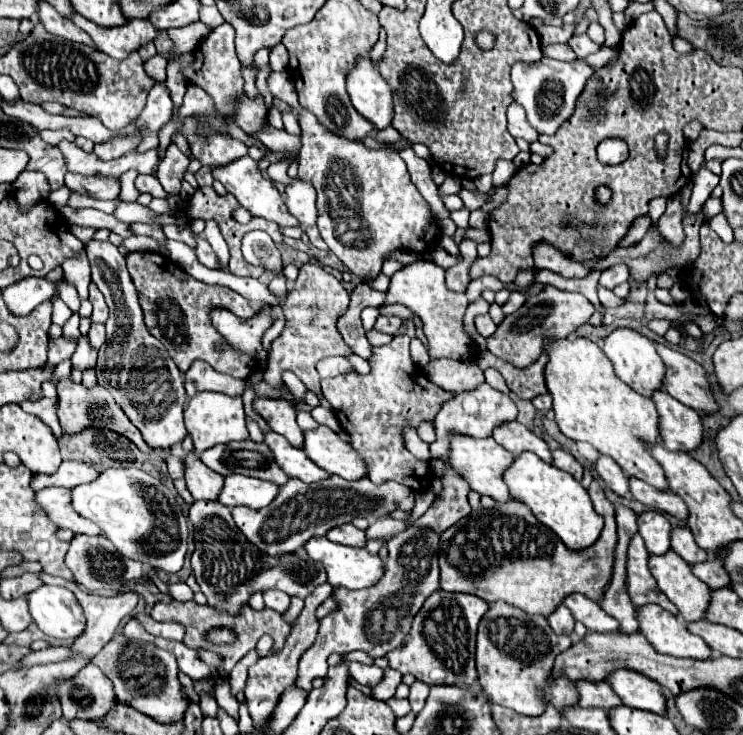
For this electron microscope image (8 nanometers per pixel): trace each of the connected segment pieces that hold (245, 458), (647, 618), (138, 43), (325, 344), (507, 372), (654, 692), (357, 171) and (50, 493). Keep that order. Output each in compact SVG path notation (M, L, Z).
M253 440L229 442L213 446L199 454L201 462L221 476L243 474L259 480L269 480L277 486L287 484L289 476L277 466L269 446L265 442L257 444Z
M643 606L639 608L639 628L655 650L671 656L709 660L711 648L695 634L687 630L687 624L663 610L661 606Z
M73 14L71 20L93 38L97 50L117 60L127 58L131 52L141 50L149 42L155 42L155 38L159 36L159 30L149 20L129 20L127 26L119 26L117 30L103 30L101 26L87 22L87 18L83 18L81 14Z
M317 264L301 266L299 278L295 280L293 290L287 294L283 302L285 328L283 328L283 334L271 344L269 368L265 370L265 382L271 382L271 386L275 384L281 387L284 384L283 372L291 370L301 382L305 382L309 390L321 396L319 374L315 370L315 364L325 356L351 356L353 354L353 350L345 344L343 336L337 330L337 320L339 316L345 314L347 306L349 306L349 294L335 276L331 276Z
M543 354L535 364L529 364L527 368L517 368L497 357L490 358L489 364L503 374L509 390L515 392L521 400L533 400L535 396L547 394L547 384L545 384L547 354Z
M617 670L615 674L611 674L611 678L607 678L607 682L625 706L653 712L659 716L667 712L667 700L663 696L661 686L657 682L651 682L649 678L643 678L643 674Z
M273 72L269 76L269 90L275 98L287 102L299 118L301 126L301 150L299 150L299 178L311 182L317 190L317 226L321 238L329 246L329 250L353 272L361 282L375 280L381 274L383 262L397 250L427 254L439 246L441 240L441 224L431 214L427 200L419 194L415 184L409 178L407 166L401 156L393 150L369 150L361 142L347 140L343 136L333 134L327 126L323 126L311 112L301 108L297 100L297 90L287 72Z
M45 488L37 492L37 502L43 504L47 516L61 528L69 528L75 534L103 534L103 530L83 516L75 514L71 506L71 490L63 488Z

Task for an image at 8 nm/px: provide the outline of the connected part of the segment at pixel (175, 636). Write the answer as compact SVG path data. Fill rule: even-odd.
M145 616L143 626L149 634L169 638L169 640L183 640L183 636L185 636L185 628L179 622L157 622L157 620Z

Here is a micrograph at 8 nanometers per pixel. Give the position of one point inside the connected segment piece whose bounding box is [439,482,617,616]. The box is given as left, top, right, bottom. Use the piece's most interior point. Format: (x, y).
(536, 573)

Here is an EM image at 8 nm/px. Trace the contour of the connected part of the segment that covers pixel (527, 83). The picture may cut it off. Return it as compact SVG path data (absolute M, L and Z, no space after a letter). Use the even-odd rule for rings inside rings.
M541 58L535 64L517 62L511 70L513 80L513 98L517 104L521 104L527 112L529 124L539 134L555 134L555 130L565 122L565 118L575 108L575 98L581 94L587 78L595 70L585 60L573 60L573 62L561 62L553 58Z

